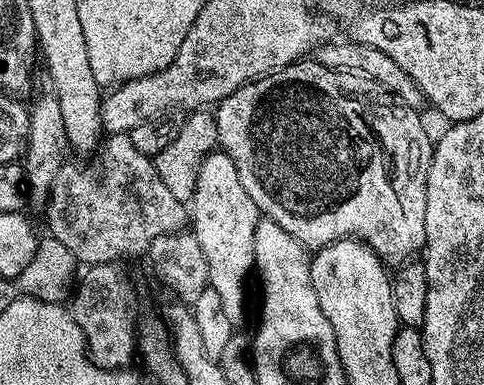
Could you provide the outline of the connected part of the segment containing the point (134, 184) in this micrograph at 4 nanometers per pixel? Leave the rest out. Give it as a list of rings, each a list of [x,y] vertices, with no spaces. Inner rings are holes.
[[[111,133],[101,142],[100,148],[97,150],[95,159],[91,165],[77,165],[74,159],[67,160],[65,165],[60,167],[60,171],[56,175],[56,179],[50,188],[50,198],[46,200],[44,212],[46,212],[46,225],[49,234],[56,240],[60,241],[70,250],[79,264],[85,266],[113,264],[121,261],[124,257],[138,257],[147,254],[153,239],[160,235],[172,234],[185,230],[188,225],[188,209],[183,201],[176,199],[176,195],[172,195],[172,191],[168,191],[168,186],[160,180],[160,175],[156,175],[156,167],[153,160],[149,156],[142,154],[133,146],[129,133]]]

